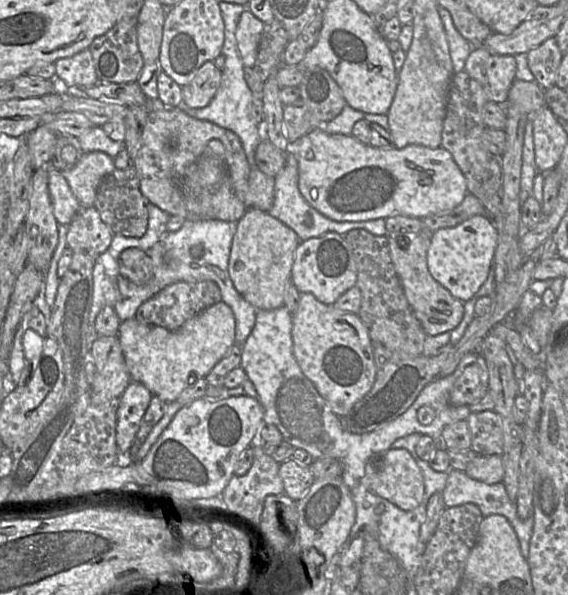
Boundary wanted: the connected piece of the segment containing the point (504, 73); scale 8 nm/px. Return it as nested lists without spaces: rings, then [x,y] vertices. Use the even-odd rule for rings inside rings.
[[[478,45],[469,54],[465,71],[482,85],[488,101],[504,106],[517,79],[518,59],[513,55],[493,54],[483,45]]]

